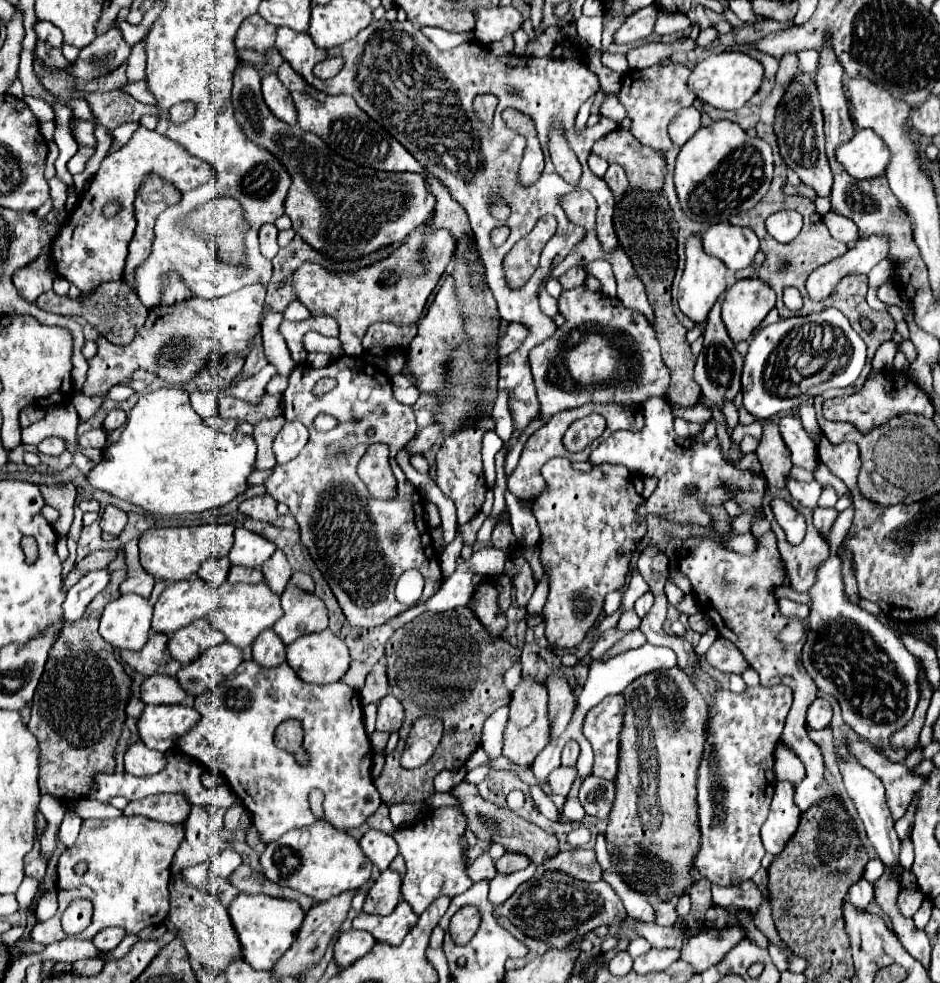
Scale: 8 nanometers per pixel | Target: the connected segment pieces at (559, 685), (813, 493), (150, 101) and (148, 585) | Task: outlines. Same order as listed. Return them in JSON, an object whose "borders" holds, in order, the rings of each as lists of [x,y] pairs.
{"borders":[[[[554,671],[546,679],[548,687],[548,713],[552,717],[552,741],[568,727],[568,721],[572,717],[574,709],[574,695],[566,681],[566,677],[560,671]]],[[[786,475],[786,489],[790,491],[790,495],[800,501],[802,505],[808,505],[808,507],[816,507],[816,501],[822,493],[822,487],[816,483],[816,481],[810,481],[810,483],[802,483],[802,481],[796,481],[792,477]]],[[[139,81],[128,83],[126,82],[123,87],[121,88],[121,91],[124,91],[132,97],[134,97],[136,100],[138,100],[141,103],[148,104],[148,105],[155,105],[156,100],[149,90],[147,81]]],[[[132,539],[124,545],[126,551],[126,565],[128,565],[128,579],[120,585],[120,593],[136,593],[142,597],[150,597],[154,587],[154,577],[148,575],[138,559],[138,539]]]]}

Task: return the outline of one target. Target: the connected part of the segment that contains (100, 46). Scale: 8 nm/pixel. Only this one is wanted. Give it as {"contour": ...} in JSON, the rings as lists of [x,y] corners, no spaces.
{"contour":[[[114,27],[108,29],[108,33],[96,37],[92,45],[82,47],[78,59],[70,63],[66,71],[70,71],[76,79],[94,81],[118,69],[122,63],[128,61],[128,57],[130,57],[130,47],[122,39],[120,29]]]}

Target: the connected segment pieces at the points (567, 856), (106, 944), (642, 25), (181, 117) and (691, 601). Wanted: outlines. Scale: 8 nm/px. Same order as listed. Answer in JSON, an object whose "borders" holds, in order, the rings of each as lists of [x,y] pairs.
{"borders":[[[[570,849],[570,851],[558,853],[554,857],[548,857],[548,859],[544,859],[542,867],[560,869],[586,883],[594,883],[594,881],[602,879],[602,869],[596,861],[594,851],[586,851],[586,849]]],[[[108,927],[108,929],[98,931],[98,933],[94,935],[92,943],[94,943],[94,947],[100,949],[100,951],[112,951],[112,949],[124,939],[124,935],[126,935],[124,929],[120,929],[120,927]]],[[[654,7],[640,9],[630,19],[626,19],[622,29],[616,33],[614,41],[616,43],[636,43],[640,39],[646,39],[654,31],[656,15],[658,15],[658,11]]],[[[190,101],[178,103],[178,105],[174,105],[168,111],[168,119],[174,121],[174,123],[184,123],[184,121],[188,121],[194,115],[194,111],[196,111],[196,105],[194,103],[190,103]]],[[[686,594],[683,601],[677,606],[680,613],[691,616],[701,610],[700,604],[698,608],[698,601],[692,594]]]]}

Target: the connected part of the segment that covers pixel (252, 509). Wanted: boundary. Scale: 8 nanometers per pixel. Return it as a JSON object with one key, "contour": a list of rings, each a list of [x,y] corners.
{"contour":[[[260,495],[254,499],[246,499],[240,503],[238,511],[254,521],[266,521],[270,525],[280,525],[280,515],[276,513],[276,501],[270,495]]]}

